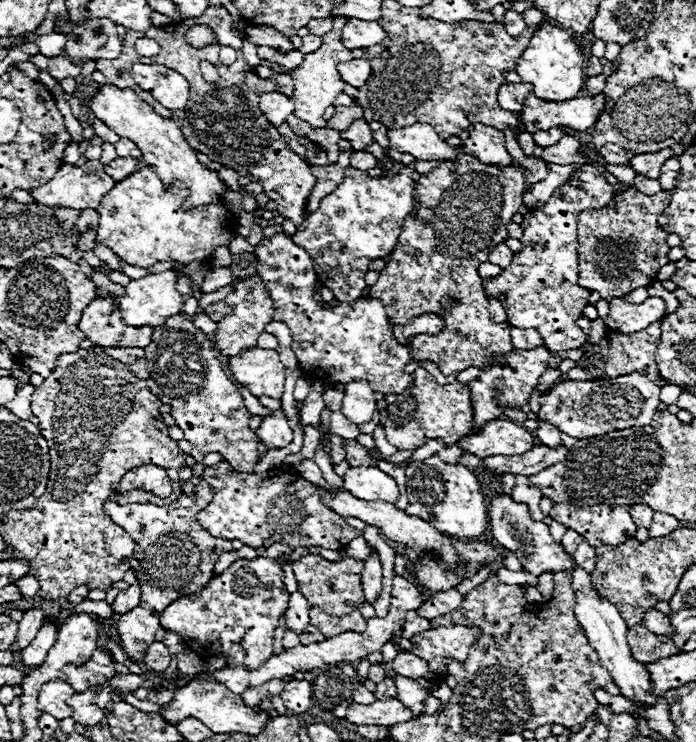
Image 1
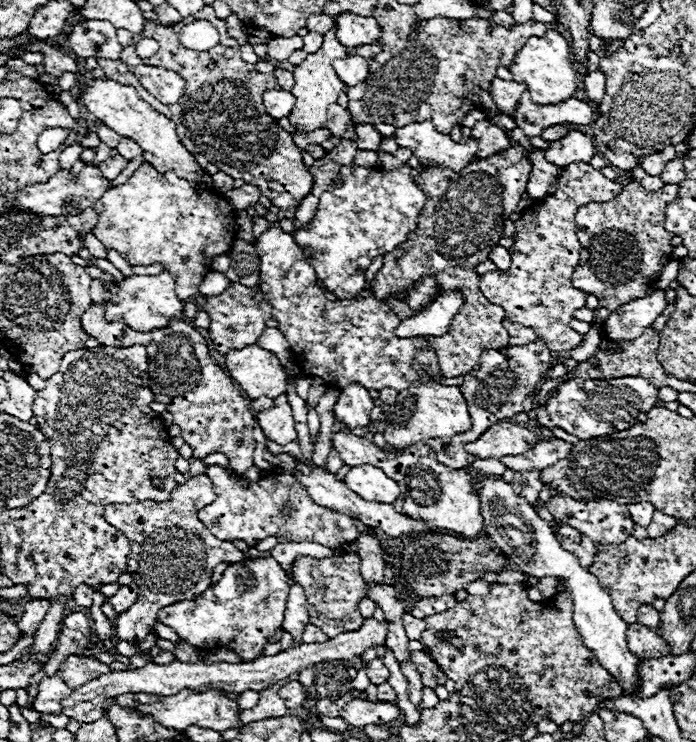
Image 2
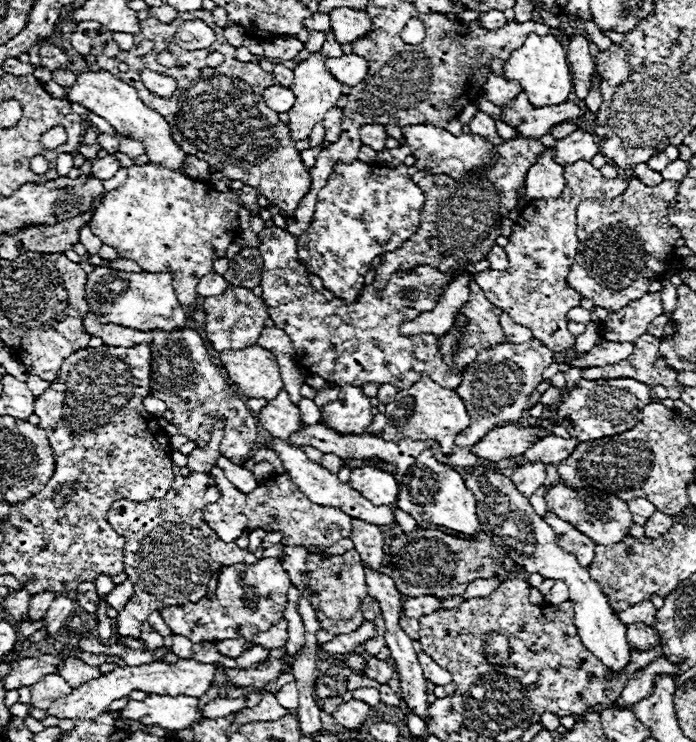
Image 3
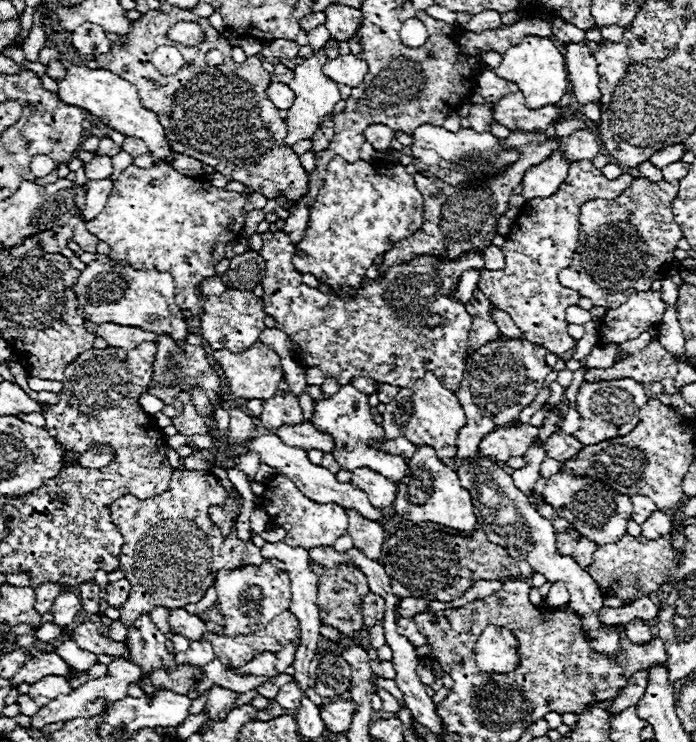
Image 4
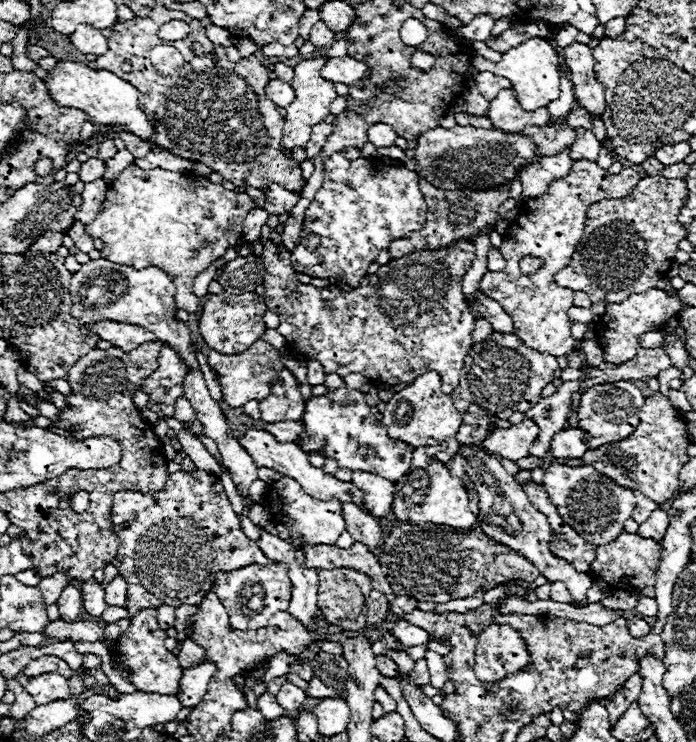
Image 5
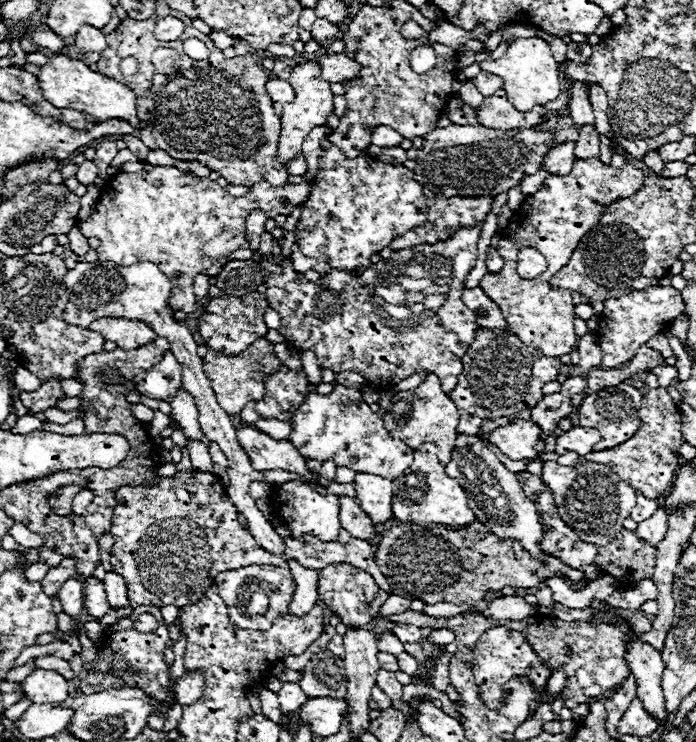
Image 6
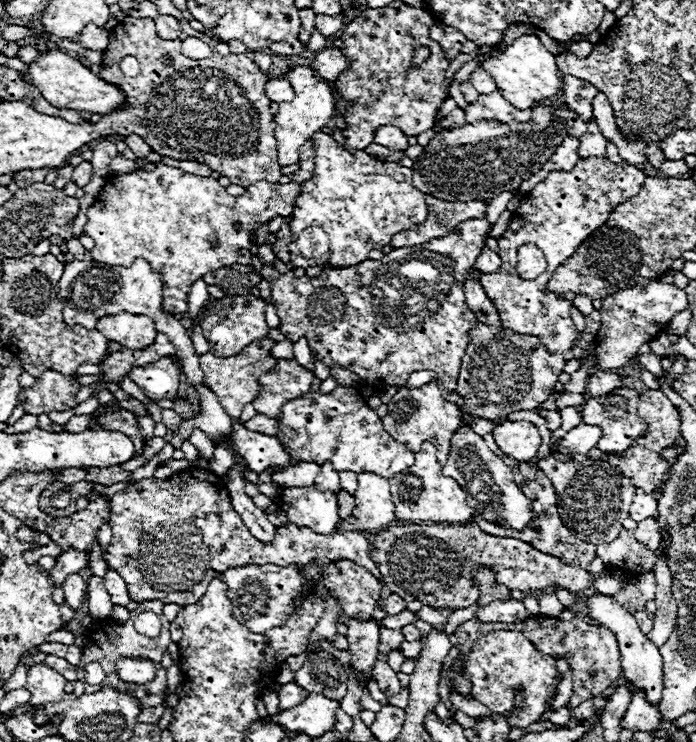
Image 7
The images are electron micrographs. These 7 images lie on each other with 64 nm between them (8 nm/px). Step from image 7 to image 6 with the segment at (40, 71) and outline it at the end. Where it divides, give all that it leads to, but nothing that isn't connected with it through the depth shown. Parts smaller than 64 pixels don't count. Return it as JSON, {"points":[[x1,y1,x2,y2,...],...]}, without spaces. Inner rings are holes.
{"points":[[54,54,48,58,44,66,40,66,38,86,44,98,56,108,72,108,94,116,96,122,104,122,108,118,124,118,134,128,140,124,136,116,136,96,124,84,102,76,100,72,90,70,82,60,74,60,64,54]]}

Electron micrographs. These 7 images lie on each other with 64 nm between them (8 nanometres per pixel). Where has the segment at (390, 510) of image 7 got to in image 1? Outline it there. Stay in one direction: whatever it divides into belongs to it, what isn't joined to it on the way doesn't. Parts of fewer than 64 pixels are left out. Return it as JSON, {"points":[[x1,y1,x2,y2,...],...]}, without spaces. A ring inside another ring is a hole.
{"points":[[376,466,348,468,344,474,344,488,348,488,354,496,360,496,360,500,396,502,400,496,396,480]]}

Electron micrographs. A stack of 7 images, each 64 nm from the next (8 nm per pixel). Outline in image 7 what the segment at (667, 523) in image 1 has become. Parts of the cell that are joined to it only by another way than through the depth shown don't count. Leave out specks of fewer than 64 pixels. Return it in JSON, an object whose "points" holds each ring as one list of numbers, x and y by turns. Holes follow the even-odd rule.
{"points":[[652,518,638,522,634,536,636,536,636,540,640,540,640,544,644,544,652,552,656,552,660,546,660,528]]}

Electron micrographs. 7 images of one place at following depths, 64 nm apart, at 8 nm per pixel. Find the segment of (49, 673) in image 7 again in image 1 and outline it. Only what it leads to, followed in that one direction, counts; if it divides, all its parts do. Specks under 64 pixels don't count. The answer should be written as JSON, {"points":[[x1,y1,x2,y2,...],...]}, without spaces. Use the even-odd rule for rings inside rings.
{"points":[[60,678,54,682,46,682,38,696,38,708,42,712,54,716,56,720,68,718,68,716,72,716,72,708,68,708,66,700,72,696,72,692,74,692,72,686]]}

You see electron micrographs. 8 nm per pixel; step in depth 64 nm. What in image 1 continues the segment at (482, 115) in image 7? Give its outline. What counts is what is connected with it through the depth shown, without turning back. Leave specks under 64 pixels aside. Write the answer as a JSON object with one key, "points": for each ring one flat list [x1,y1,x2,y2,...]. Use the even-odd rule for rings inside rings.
{"points":[[532,94,524,98,524,108,520,110,520,122,526,132,534,134,538,130,548,130,552,126,568,126,574,130,586,130,596,120,604,108,604,94,592,98,572,98,564,102,536,100]]}

